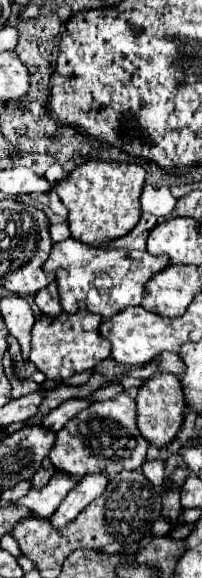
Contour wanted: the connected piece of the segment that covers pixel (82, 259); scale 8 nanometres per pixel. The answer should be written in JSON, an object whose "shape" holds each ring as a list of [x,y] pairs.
{"shape":[[[68,237],[66,241],[54,243],[44,271],[54,271],[60,293],[60,305],[66,313],[76,313],[78,303],[84,301],[92,313],[112,317],[130,305],[140,305],[146,281],[170,265],[166,255],[150,255],[148,251],[128,249],[98,249]]]}

